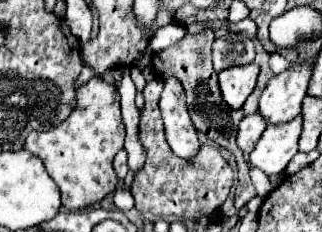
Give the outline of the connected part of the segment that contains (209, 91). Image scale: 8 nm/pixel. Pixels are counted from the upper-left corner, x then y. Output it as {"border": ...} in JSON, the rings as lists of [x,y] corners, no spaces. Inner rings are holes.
{"border":[[[209,28],[200,34],[186,34],[178,44],[172,48],[166,48],[162,52],[154,54],[154,72],[160,78],[166,78],[166,72],[176,76],[188,96],[188,112],[192,116],[192,122],[196,130],[204,132],[212,142],[218,146],[230,150],[236,158],[238,164],[238,188],[234,192],[236,200],[250,200],[254,196],[254,186],[248,178],[248,162],[244,158],[244,152],[240,152],[236,144],[236,128],[240,120],[244,118],[244,110],[232,110],[228,104],[224,104],[224,98],[220,96],[220,86],[218,86],[218,74],[212,68],[211,48],[214,42],[214,30]]]}

